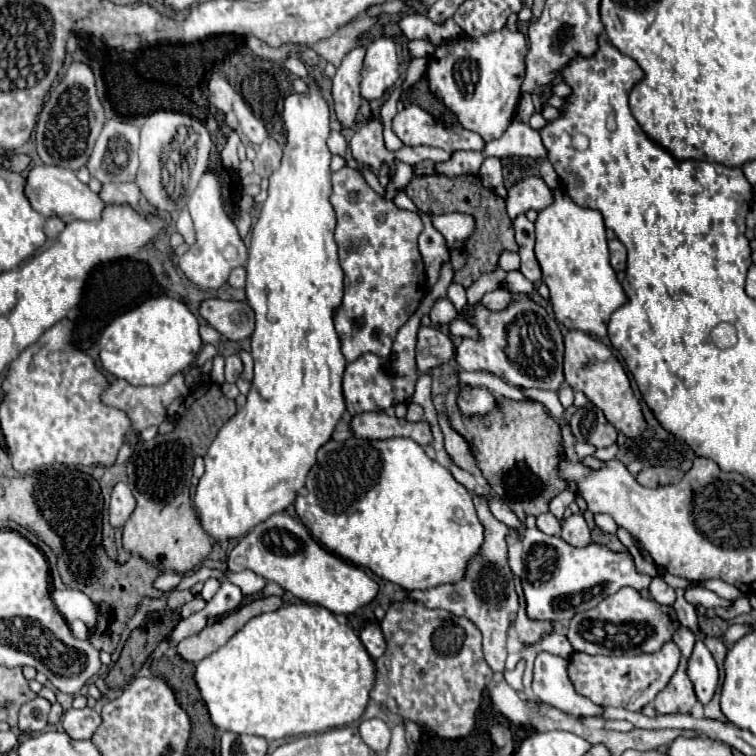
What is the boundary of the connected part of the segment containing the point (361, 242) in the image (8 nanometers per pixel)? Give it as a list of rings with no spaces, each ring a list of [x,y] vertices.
[[[343,167],[331,175],[333,195],[331,205],[337,213],[337,229],[335,241],[339,245],[339,261],[345,271],[345,297],[343,311],[341,307],[335,311],[335,327],[343,341],[345,359],[357,361],[363,353],[375,353],[379,357],[389,357],[391,343],[399,331],[407,323],[407,311],[413,309],[409,305],[417,305],[417,281],[421,281],[423,261],[417,249],[417,237],[423,231],[423,221],[413,211],[403,211],[393,205],[391,199],[377,195],[365,181],[359,169]]]

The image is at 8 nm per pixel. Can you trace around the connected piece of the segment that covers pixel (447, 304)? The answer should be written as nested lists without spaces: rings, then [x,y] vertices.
[[[439,299],[439,301],[435,301],[429,317],[435,325],[449,325],[457,317],[457,309],[453,307],[453,303],[449,299]]]

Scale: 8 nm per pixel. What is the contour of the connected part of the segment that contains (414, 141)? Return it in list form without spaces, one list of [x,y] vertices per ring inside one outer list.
[[[409,105],[393,117],[393,133],[405,145],[427,145],[427,147],[439,147],[445,151],[457,151],[457,149],[483,151],[485,149],[485,141],[477,133],[467,131],[461,125],[443,127],[417,105]]]

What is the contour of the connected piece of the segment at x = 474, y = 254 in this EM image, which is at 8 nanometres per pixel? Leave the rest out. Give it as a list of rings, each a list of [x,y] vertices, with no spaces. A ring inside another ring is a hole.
[[[441,175],[417,177],[405,187],[405,193],[413,199],[413,203],[421,211],[429,211],[429,213],[465,213],[465,215],[475,217],[475,233],[465,243],[467,263],[463,265],[463,269],[459,269],[455,273],[455,277],[453,277],[455,283],[459,283],[463,287],[469,287],[481,275],[493,273],[497,269],[497,261],[499,261],[499,255],[503,251],[519,251],[519,247],[513,239],[511,225],[507,225],[509,217],[507,217],[507,211],[505,211],[505,201],[501,197],[495,197],[493,191],[479,185],[477,177],[455,177],[455,179],[447,179],[447,177],[441,177]]]

